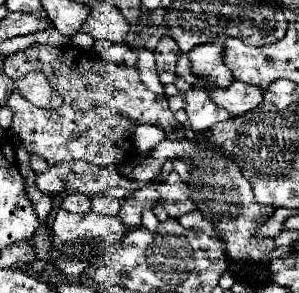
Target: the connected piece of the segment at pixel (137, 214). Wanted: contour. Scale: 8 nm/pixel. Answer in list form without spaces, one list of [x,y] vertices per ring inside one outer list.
[[[127,198],[119,210],[119,218],[125,226],[135,228],[141,226],[141,212],[147,208],[147,202],[143,200],[135,200],[135,198]]]

